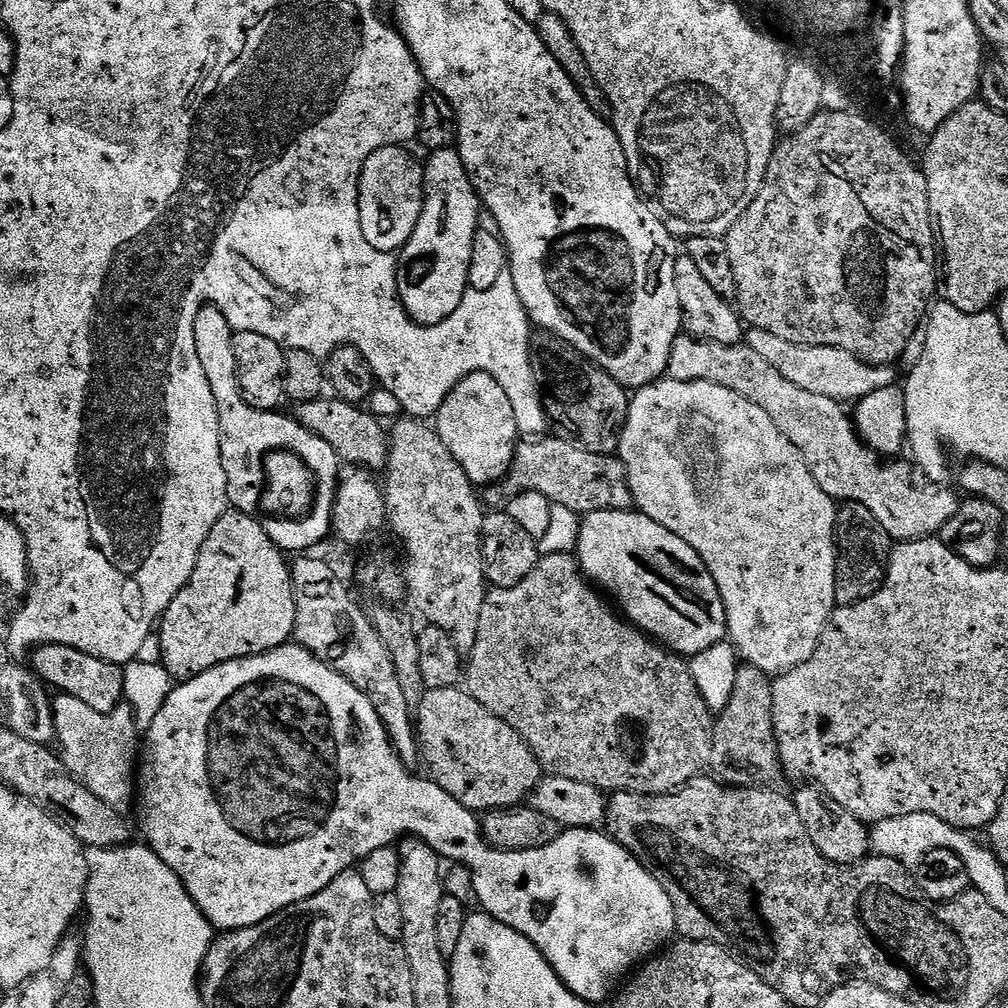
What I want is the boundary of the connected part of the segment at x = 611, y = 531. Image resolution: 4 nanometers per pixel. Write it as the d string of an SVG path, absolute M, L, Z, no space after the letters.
M640 511L587 513L575 555L585 577L613 601L620 600L623 615L671 651L691 658L727 637L722 594L698 550Z

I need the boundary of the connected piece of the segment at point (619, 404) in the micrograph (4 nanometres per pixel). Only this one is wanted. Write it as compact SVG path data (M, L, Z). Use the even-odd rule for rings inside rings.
M536 330L531 333L530 347L532 350L532 363L536 370L536 386L540 389L541 393L546 394L543 397L544 410L548 413L549 421L553 425L557 424L561 428L565 437L571 438L579 447L585 448L590 454L598 454L599 456L611 456L620 447L620 435L624 429L624 423L628 417L628 401L630 399L629 389L623 388L618 382L614 382L614 378L610 378L610 374L606 374L606 370L602 370L596 364L593 364L591 360L586 359L583 354L578 350L574 350L566 342L562 342L554 333L546 332L543 330Z

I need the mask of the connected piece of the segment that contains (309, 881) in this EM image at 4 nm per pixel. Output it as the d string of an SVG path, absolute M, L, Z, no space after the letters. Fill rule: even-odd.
M289 642L282 648L275 648L274 651L264 652L260 656L247 656L244 660L219 664L210 670L199 672L194 679L177 683L173 687L162 710L158 710L158 718L154 718L154 722L142 736L142 751L138 756L136 777L138 804L140 800L140 832L144 835L141 837L143 843L152 848L154 854L158 854L158 858L162 858L162 862L166 862L166 866L174 870L174 874L178 874L182 886L186 886L190 898L194 898L198 910L202 910L213 929L231 930L254 926L278 914L278 910L318 894L326 886L330 886L330 882L334 882L338 874L355 869L374 850L395 845L405 834L411 834L415 839L425 840L436 851L436 855L445 861L468 868L472 875L474 898L476 902L480 902L479 907L498 922L525 936L548 959L548 964L556 971L562 983L575 996L587 1000L592 1006L602 1003L608 995L611 997L633 969L643 965L657 949L667 945L677 935L676 911L670 902L670 894L662 890L660 883L618 841L603 831L569 828L561 831L560 836L554 838L554 842L540 848L503 852L490 847L484 841L484 832L480 829L481 817L477 813L462 806L458 798L450 798L450 794L446 794L446 790L442 790L442 786L438 786L435 780L419 780L408 772L411 771L393 750L392 739L388 737L382 718L378 718L378 710L370 702L370 698L366 698L366 694L362 694L358 686L351 684L328 664L323 664L314 654L295 642Z

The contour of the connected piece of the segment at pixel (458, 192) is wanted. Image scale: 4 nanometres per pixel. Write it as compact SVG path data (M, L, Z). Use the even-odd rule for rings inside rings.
M451 146L449 148L433 151L428 157L430 157L429 160L426 160L426 163L424 164L424 205L422 206L422 214L418 218L418 226L414 226L414 234L410 234L410 238L406 241L404 247L400 249L396 262L396 285L398 286L400 301L402 302L402 306L408 311L409 318L411 318L415 324L440 324L449 314L451 314L451 312L458 310L462 298L470 290L468 286L468 275L470 274L470 250L474 246L474 238L478 231L478 225L476 225L476 223L480 220L480 212L482 216L480 197L477 196L474 186L466 174L466 166L462 162L459 151Z

